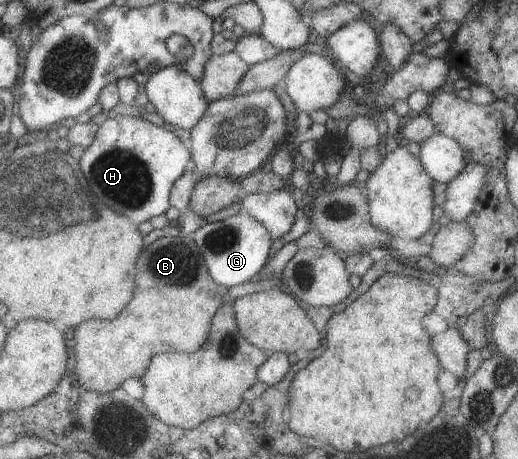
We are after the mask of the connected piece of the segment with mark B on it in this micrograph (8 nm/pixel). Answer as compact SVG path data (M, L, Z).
M192 237L159 238L149 249L143 251L138 261L137 297L131 301L129 309L113 321L87 321L77 329L77 377L92 392L111 393L118 390L127 377L143 377L151 365L151 359L157 353L165 351L199 351L210 338L211 326L215 314L221 309L228 287L219 285L211 275L199 244Z

